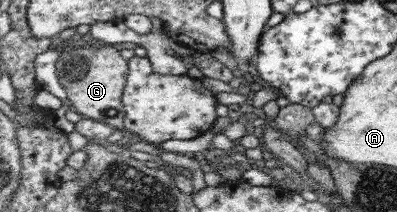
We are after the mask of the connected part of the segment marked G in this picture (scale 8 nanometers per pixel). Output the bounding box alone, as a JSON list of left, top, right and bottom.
[55,36,127,128]

